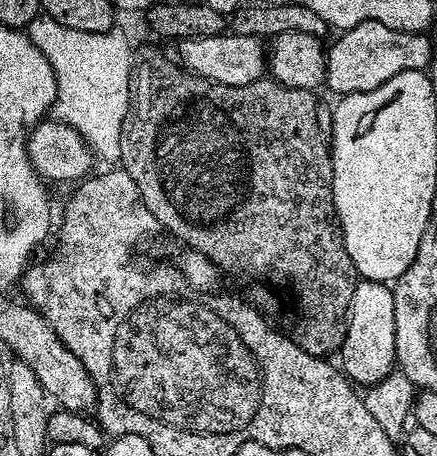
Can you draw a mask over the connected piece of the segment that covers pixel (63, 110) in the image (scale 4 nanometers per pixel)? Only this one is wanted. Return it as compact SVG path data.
M39 16L27 27L29 39L36 44L39 52L47 56L57 77L57 101L55 114L60 121L75 128L79 136L85 138L98 159L106 158L109 164L121 157L121 140L131 114L131 75L135 70L135 54L129 51L129 42L123 35L113 30L107 32L75 32L55 20Z

